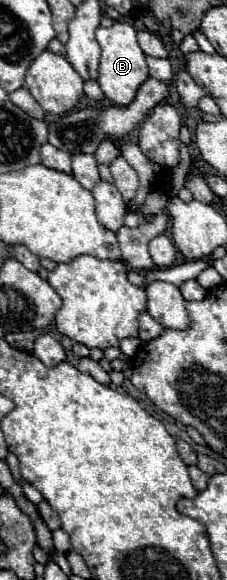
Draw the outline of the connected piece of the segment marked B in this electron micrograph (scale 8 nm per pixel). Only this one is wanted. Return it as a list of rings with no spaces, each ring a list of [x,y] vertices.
[[[115,22],[111,28],[97,28],[97,42],[101,46],[101,62],[99,62],[99,86],[103,94],[117,106],[125,106],[133,102],[137,88],[149,78],[149,68],[145,62],[145,54],[137,44],[135,28],[127,22]]]

